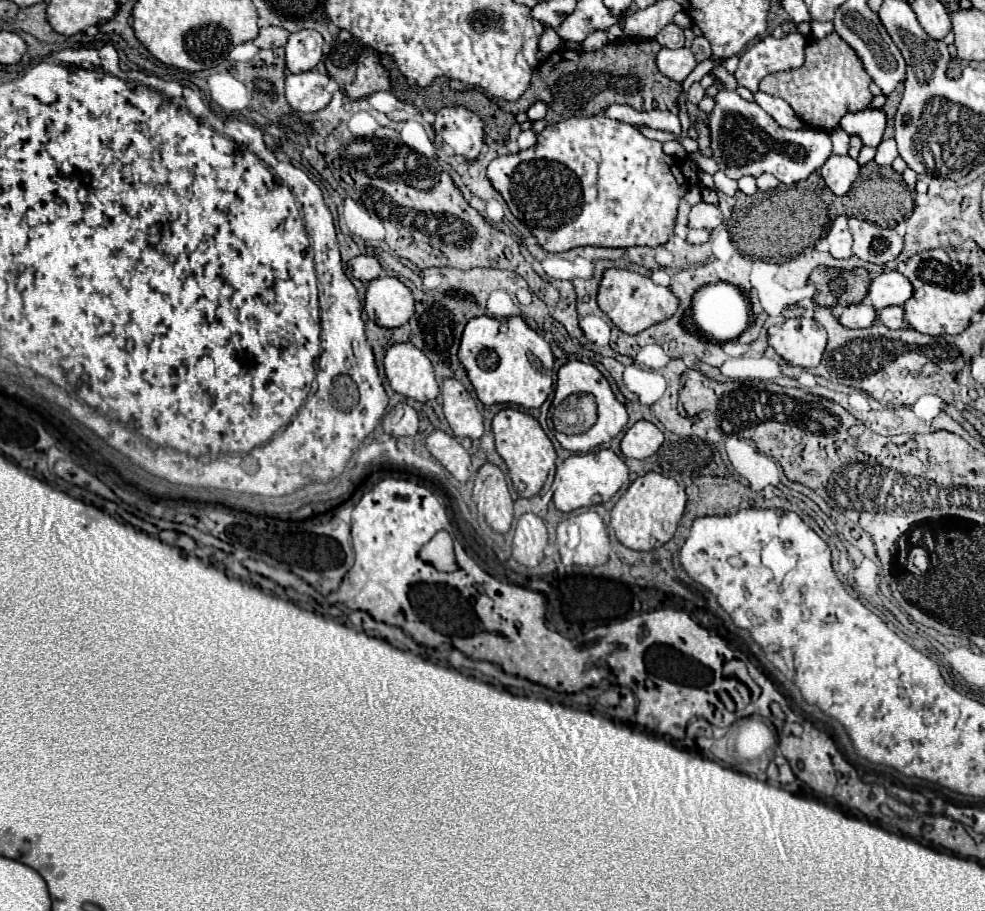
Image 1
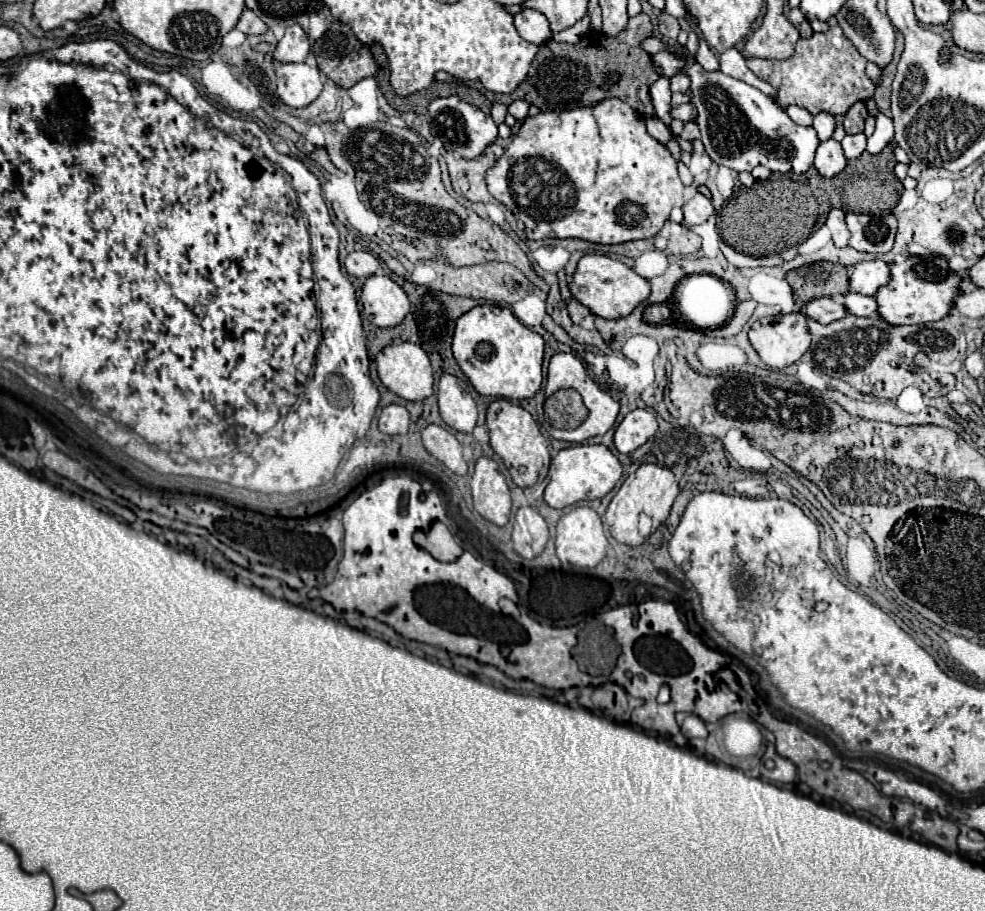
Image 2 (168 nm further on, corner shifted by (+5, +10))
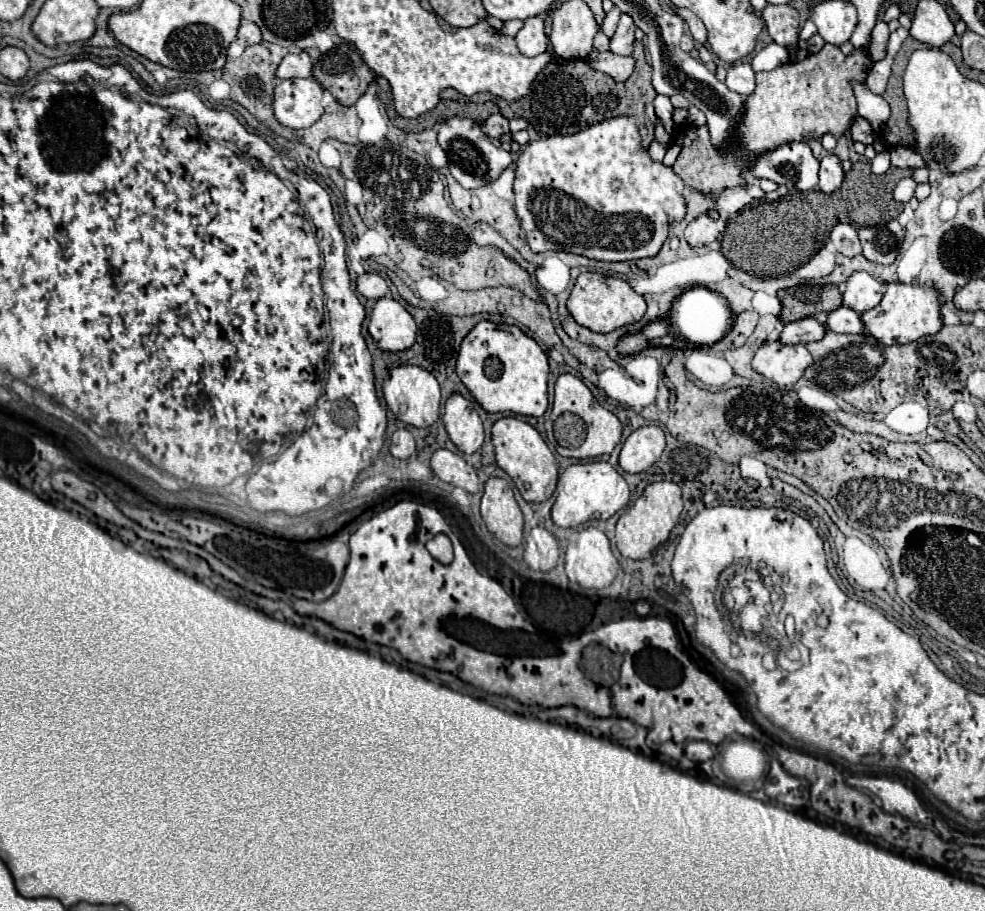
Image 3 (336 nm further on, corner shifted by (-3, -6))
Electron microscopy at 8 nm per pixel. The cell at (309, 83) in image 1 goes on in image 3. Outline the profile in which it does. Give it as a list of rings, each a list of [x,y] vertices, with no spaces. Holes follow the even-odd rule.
[[[313,78],[281,80],[273,94],[273,114],[285,128],[307,128],[323,114],[321,98],[323,88]]]

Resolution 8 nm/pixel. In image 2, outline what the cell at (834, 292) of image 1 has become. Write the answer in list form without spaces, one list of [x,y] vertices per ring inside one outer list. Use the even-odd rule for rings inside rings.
[[[825,260],[787,272],[787,280],[793,286],[797,302],[809,302],[823,296],[837,298],[849,292],[847,268]]]

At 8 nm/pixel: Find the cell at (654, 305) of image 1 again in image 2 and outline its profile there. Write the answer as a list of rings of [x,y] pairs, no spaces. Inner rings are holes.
[[[587,254],[579,260],[577,272],[571,282],[571,292],[593,314],[601,318],[617,320],[617,318],[629,316],[641,302],[645,302],[649,298],[651,288],[649,288],[649,282],[643,276],[639,276],[633,268],[629,268],[627,264],[613,260],[609,256]]]

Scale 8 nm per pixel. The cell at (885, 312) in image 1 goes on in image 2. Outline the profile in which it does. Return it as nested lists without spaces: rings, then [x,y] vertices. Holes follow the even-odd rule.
[[[845,294],[843,296],[843,304],[847,308],[849,314],[855,314],[855,316],[873,316],[877,312],[877,300],[873,300],[871,296],[861,296],[861,294]]]

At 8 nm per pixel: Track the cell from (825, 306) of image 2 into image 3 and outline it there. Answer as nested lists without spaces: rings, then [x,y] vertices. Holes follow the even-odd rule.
[[[803,318],[785,324],[779,334],[779,340],[781,344],[805,344],[811,340],[821,340],[825,332],[825,324],[817,318]]]

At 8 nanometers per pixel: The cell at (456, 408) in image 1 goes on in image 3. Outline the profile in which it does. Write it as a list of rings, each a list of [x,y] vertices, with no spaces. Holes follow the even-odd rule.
[[[453,394],[445,402],[443,424],[451,442],[465,454],[473,454],[483,444],[483,422],[473,404],[461,394]]]

